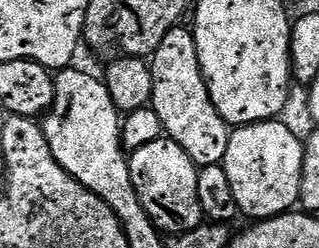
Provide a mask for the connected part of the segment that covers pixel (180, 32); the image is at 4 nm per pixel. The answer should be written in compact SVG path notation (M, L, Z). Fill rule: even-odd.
M178 24L163 36L159 48L151 56L153 72L153 100L151 109L159 116L162 131L191 156L198 168L222 165L227 156L231 127L219 116L201 74L199 52L195 48L192 29Z

